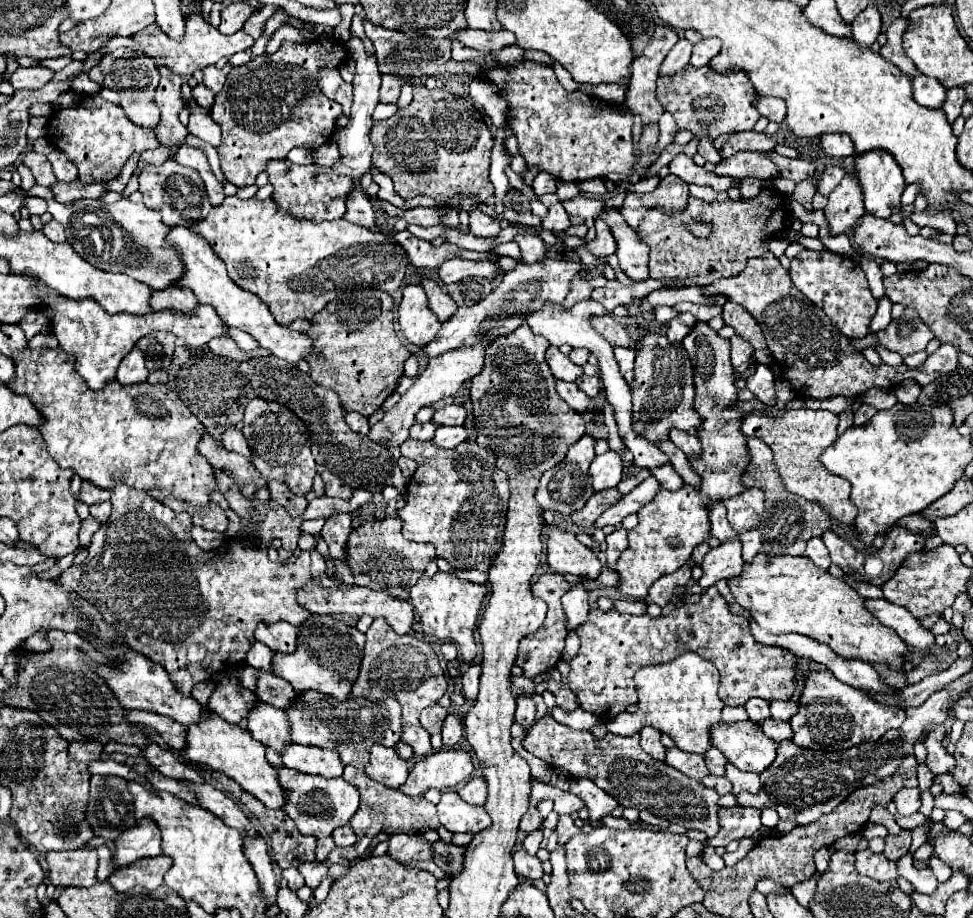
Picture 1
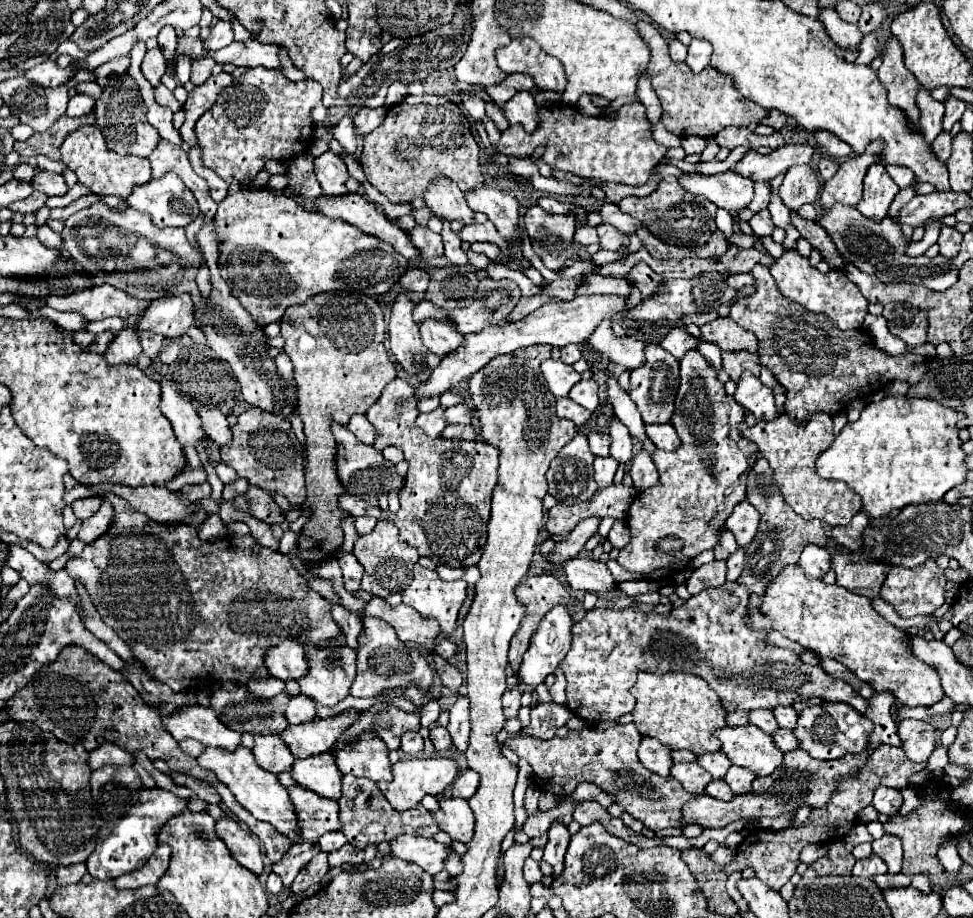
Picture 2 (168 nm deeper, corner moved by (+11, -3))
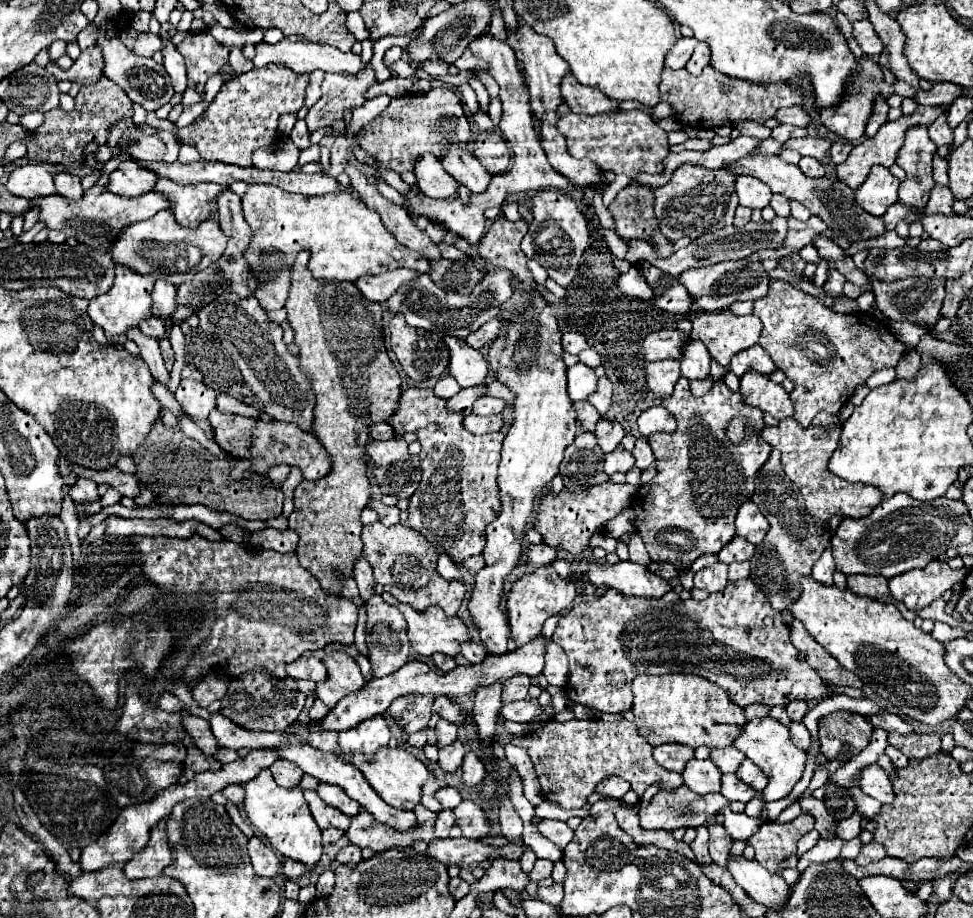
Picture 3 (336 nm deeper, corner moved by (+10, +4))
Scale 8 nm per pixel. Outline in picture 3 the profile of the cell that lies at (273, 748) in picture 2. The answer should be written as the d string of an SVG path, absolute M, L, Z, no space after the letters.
M285 759L275 761L271 767L273 779L281 785L281 787L297 787L299 779L303 777L303 771L299 767L295 767L295 763L287 763Z

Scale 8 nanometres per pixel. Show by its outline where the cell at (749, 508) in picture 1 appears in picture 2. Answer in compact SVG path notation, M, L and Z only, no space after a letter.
M748 500L740 502L730 514L730 518L726 520L726 528L738 538L740 546L748 546L752 542L758 524L760 524L760 514L758 510L754 510L754 506Z

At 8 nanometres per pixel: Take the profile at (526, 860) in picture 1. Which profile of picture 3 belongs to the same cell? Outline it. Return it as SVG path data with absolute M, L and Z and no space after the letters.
M537 859L537 863L535 863L533 871L529 873L529 877L531 877L531 881L537 883L537 881L549 877L551 871L553 871L553 863L551 863L551 861L547 861L547 859Z

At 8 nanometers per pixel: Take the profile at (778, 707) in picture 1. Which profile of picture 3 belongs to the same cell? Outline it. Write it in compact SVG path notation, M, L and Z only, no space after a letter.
M795 701L787 705L787 713L791 717L791 721L801 721L803 715L807 713L807 701Z

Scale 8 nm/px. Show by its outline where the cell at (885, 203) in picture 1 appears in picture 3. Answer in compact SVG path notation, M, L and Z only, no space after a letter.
M875 165L867 181L855 191L855 199L867 213L881 217L887 207L897 201L897 187L899 179L895 179L887 167Z

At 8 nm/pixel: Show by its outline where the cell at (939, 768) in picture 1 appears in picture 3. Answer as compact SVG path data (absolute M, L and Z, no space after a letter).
M879 713L879 715L871 715L867 717L871 721L873 727L879 727L879 729L885 729L885 731L895 731L899 735L915 735L915 727L911 723L907 723L903 717L895 715L895 713Z

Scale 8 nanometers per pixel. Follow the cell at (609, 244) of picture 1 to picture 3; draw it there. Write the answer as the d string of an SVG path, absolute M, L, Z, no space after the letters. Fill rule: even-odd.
M631 185L624 188L618 195L628 198L628 203L613 201L609 211L615 219L615 233L621 239L651 239L659 245L659 257L669 257L671 241L667 241L657 229L657 219L653 215L653 193L651 188L638 186L636 193L631 193ZM638 192L638 194L637 194Z

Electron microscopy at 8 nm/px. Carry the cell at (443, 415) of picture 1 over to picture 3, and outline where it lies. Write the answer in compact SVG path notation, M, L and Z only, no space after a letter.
M479 397L479 399L473 403L473 413L475 413L475 415L495 415L495 413L501 413L505 405L507 405L507 403L505 403L503 399Z

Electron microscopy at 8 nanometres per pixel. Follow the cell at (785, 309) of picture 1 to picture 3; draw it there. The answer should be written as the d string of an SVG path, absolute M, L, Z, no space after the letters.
M771 281L767 295L755 301L753 315L763 321L759 345L769 353L775 367L795 383L789 395L795 407L793 417L803 427L819 411L837 415L857 385L863 385L879 369L895 367L905 353L905 345L869 313L835 313L787 281Z

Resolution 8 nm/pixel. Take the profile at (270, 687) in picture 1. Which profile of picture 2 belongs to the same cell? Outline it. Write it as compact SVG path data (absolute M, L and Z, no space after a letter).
M290 696L286 718L290 724L304 724L316 718L316 704L306 696Z

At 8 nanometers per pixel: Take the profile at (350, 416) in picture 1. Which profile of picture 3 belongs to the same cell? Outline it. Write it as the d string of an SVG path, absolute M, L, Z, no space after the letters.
M373 423L373 425L369 425L369 435L373 437L373 439L383 439L383 441L387 441L387 439L393 439L393 431L391 431L391 425L389 423Z

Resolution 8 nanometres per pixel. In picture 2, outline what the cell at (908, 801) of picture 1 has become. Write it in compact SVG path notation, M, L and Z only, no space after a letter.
M878 786L874 790L874 800L872 806L880 812L880 814L888 814L894 816L900 806L902 806L902 794L896 788L888 788L888 786Z

